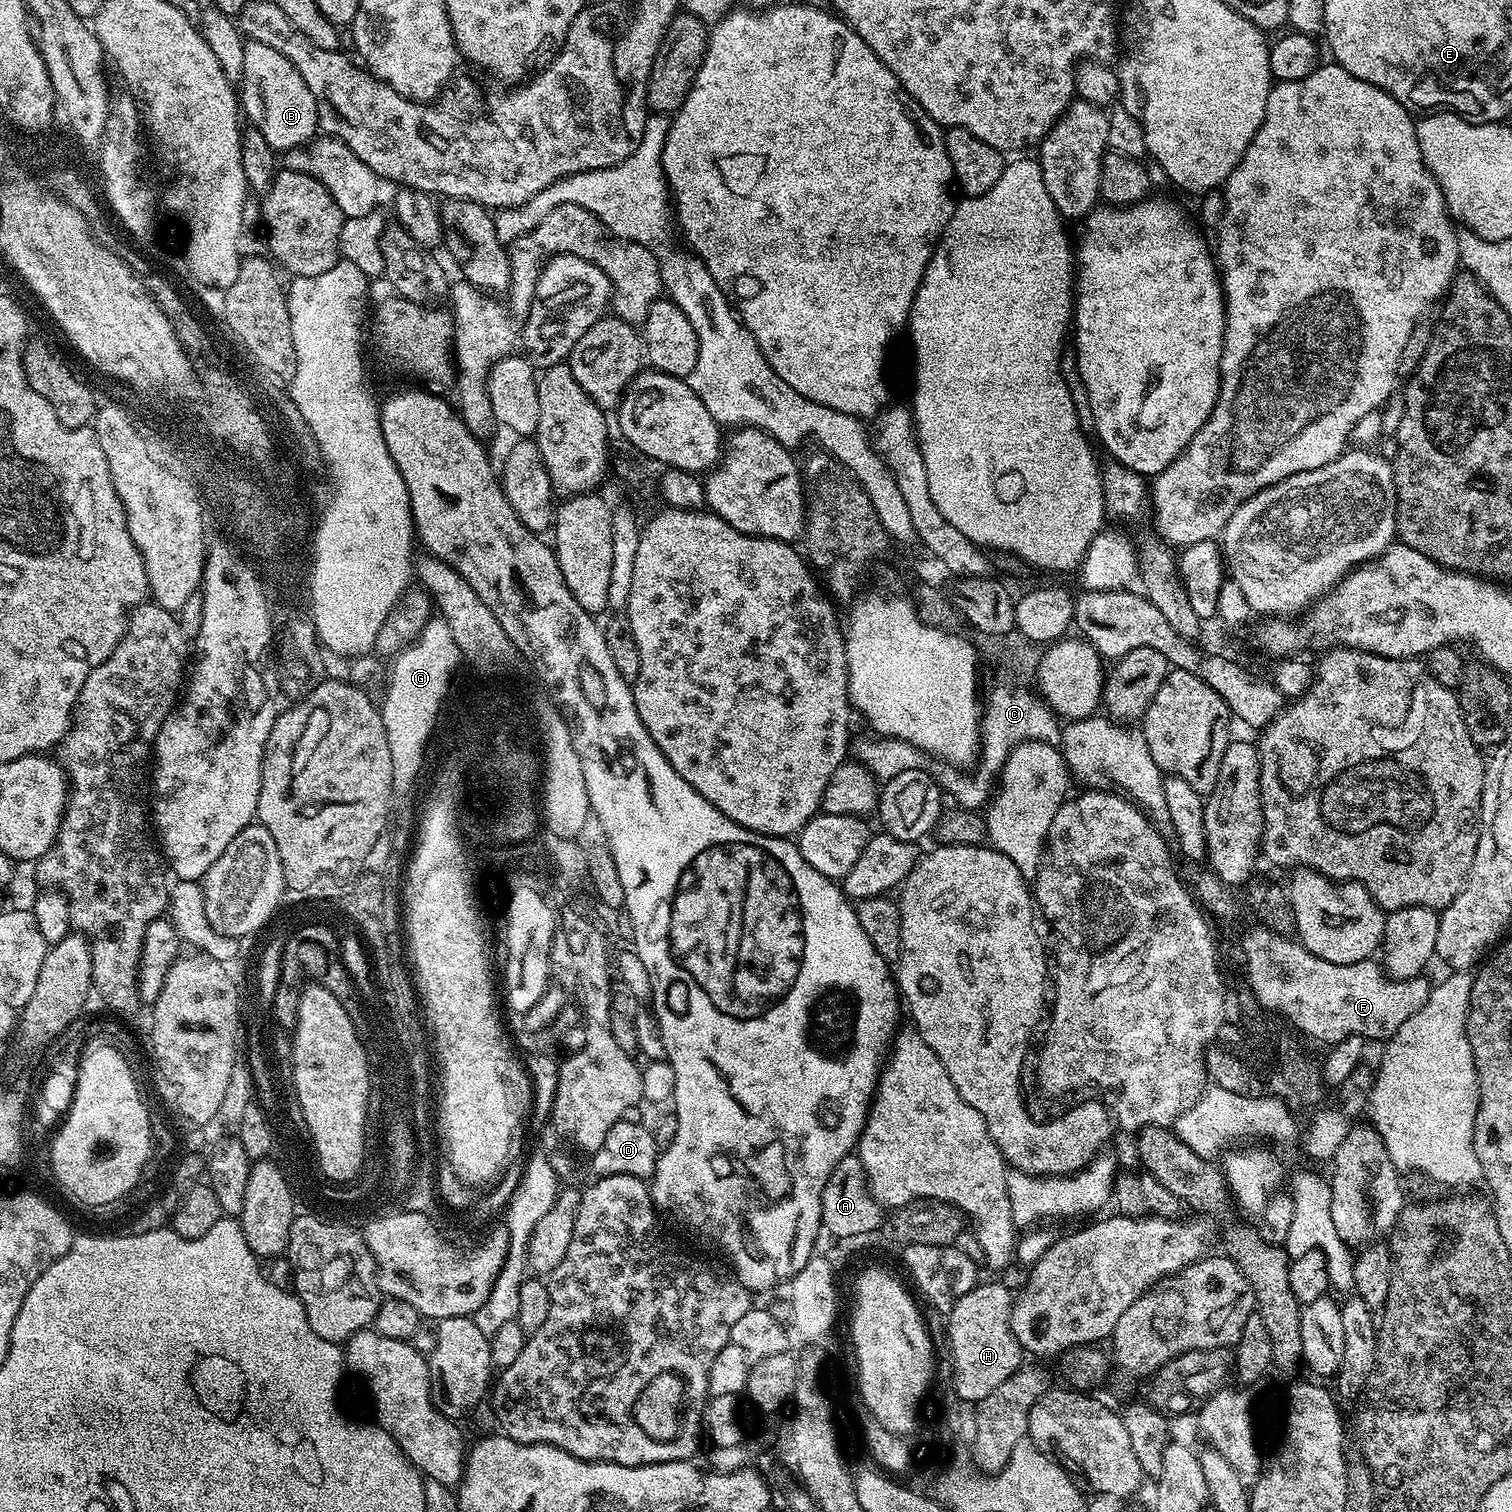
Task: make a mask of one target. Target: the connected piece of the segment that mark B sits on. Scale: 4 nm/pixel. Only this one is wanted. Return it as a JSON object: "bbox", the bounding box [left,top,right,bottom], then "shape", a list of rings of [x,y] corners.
{"bbox":[240,41,319,152],"shape":[[[249,41],[245,45],[243,78],[240,83],[240,104],[267,144],[285,152],[309,143],[319,129],[317,103],[306,82],[288,58],[268,44]]]}

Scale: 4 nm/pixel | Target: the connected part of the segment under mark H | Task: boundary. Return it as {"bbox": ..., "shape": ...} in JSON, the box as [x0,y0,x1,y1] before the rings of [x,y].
{"bbox":[947,1283,1022,1403],"shape":[[[977,1283],[975,1288],[962,1294],[958,1302],[947,1313],[948,1320],[948,1352],[952,1355],[952,1388],[954,1396],[970,1403],[977,1403],[982,1398],[987,1398],[994,1390],[1010,1378],[1015,1371],[1021,1368],[1022,1349],[1014,1338],[1012,1329],[1012,1301],[1013,1293],[1008,1293],[1004,1284]]]}

